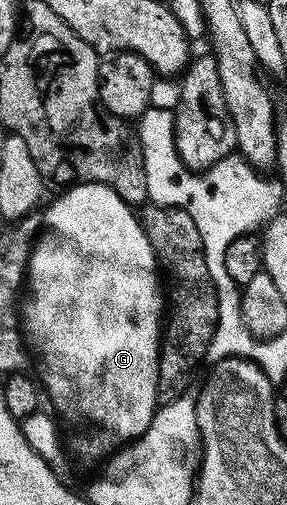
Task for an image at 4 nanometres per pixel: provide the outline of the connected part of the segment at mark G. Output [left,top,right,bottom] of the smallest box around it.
[22,181,162,458]

